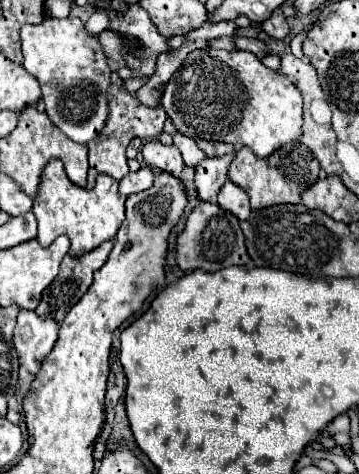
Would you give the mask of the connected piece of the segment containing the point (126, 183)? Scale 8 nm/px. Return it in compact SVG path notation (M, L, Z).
M143 167L135 173L127 173L121 181L119 181L119 191L123 195L133 195L139 191L145 191L153 185L153 171L151 167Z

